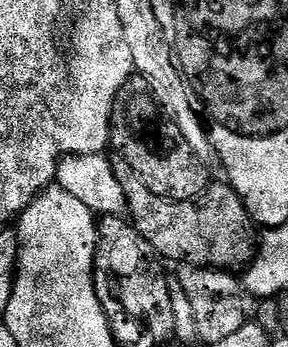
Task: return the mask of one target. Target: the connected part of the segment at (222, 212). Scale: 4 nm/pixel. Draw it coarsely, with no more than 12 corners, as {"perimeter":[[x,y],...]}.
{"perimeter":[[113,160],[128,219],[158,257],[244,270],[259,232],[228,182],[160,200]]}

